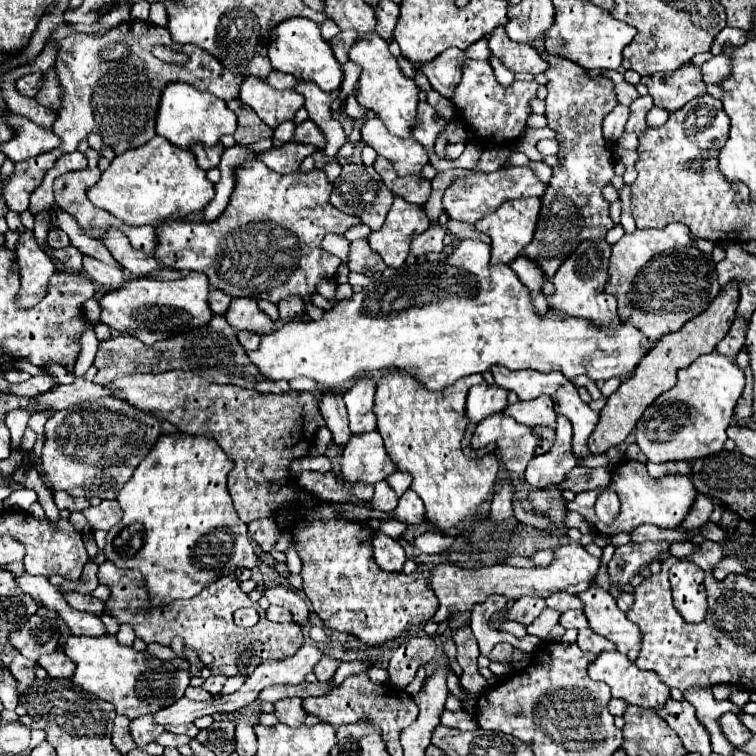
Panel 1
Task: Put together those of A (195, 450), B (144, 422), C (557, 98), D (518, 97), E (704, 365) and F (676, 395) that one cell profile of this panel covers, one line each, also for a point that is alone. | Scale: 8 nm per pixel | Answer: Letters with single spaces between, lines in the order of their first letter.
A
B
C
D
E F

